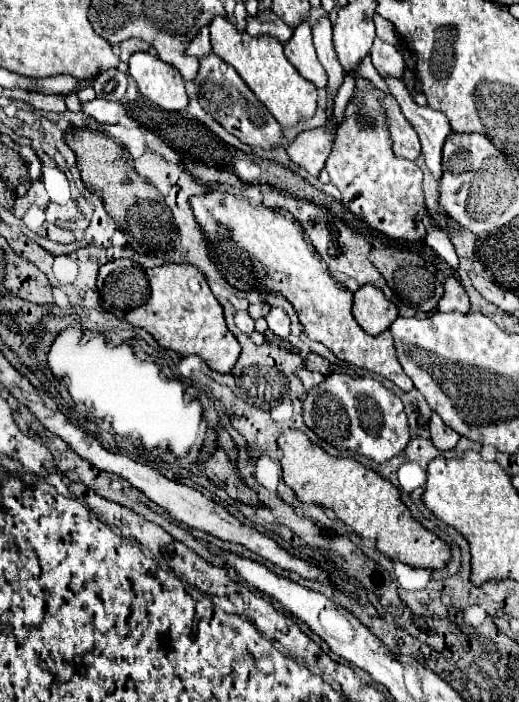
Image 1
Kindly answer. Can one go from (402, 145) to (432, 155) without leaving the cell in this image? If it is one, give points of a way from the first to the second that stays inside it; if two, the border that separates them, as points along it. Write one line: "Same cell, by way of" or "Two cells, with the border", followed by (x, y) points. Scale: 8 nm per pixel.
Two cells, with the border (392, 95), (397, 99), (404, 119), (408, 120), (408, 123), (411, 124), (416, 135), (419, 137), (421, 155)

